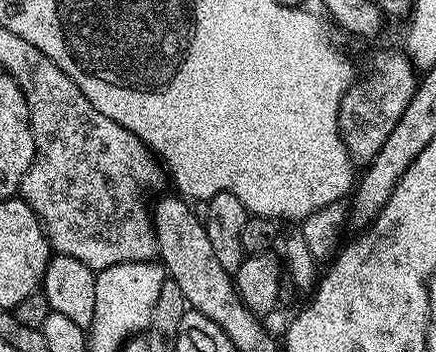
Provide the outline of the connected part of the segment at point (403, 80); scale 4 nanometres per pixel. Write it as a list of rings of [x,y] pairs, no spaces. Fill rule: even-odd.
[[[404,52],[381,53],[373,61],[373,70],[365,78],[358,80],[349,90],[341,103],[338,123],[341,126],[341,138],[347,147],[349,156],[357,163],[372,161],[385,143],[387,137],[395,131],[401,116],[407,111],[407,105],[417,91],[419,73]]]

